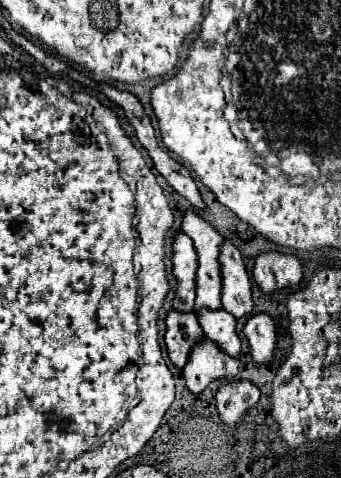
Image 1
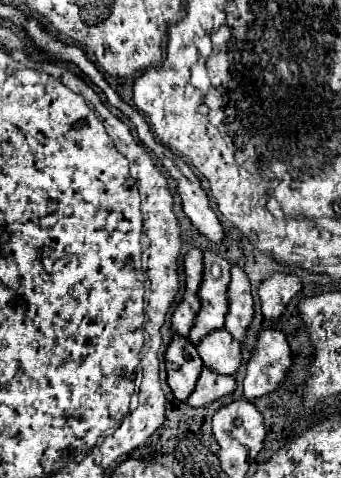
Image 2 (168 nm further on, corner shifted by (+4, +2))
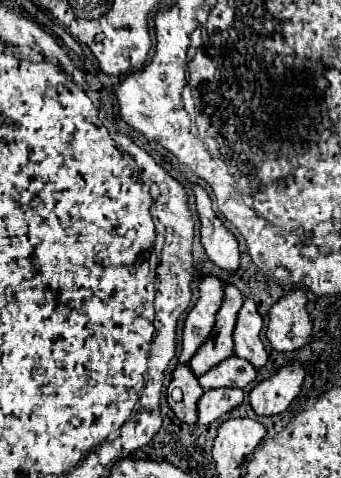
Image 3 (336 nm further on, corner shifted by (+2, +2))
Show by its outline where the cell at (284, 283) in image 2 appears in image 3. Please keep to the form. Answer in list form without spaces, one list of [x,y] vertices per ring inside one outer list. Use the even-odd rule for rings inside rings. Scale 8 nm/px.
[[[292,290],[270,308],[266,330],[276,352],[294,352],[312,340],[312,320],[306,312],[306,296],[302,290]]]

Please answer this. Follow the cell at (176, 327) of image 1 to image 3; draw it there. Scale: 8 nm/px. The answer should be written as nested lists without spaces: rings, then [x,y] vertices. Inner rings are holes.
[[[178,364],[172,372],[172,382],[168,386],[168,406],[186,424],[196,424],[198,410],[196,404],[204,394],[196,376],[190,372],[188,364]]]

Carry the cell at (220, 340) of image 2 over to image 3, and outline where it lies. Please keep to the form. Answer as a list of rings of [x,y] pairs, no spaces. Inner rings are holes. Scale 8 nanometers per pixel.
[[[230,356],[206,374],[198,378],[200,386],[204,390],[214,390],[214,388],[246,388],[252,380],[256,378],[256,368],[246,362],[244,358]]]

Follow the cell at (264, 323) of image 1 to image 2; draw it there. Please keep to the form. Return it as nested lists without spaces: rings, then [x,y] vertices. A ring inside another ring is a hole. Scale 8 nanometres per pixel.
[[[262,328],[256,334],[256,346],[246,364],[244,396],[254,400],[270,394],[284,380],[292,364],[286,336],[276,328]]]

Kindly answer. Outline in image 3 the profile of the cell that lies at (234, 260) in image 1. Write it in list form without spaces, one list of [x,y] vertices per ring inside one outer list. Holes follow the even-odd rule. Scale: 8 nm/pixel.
[[[246,298],[234,328],[234,354],[252,362],[254,368],[262,368],[268,360],[264,344],[258,336],[260,330],[262,330],[262,316],[256,312],[254,300]]]

